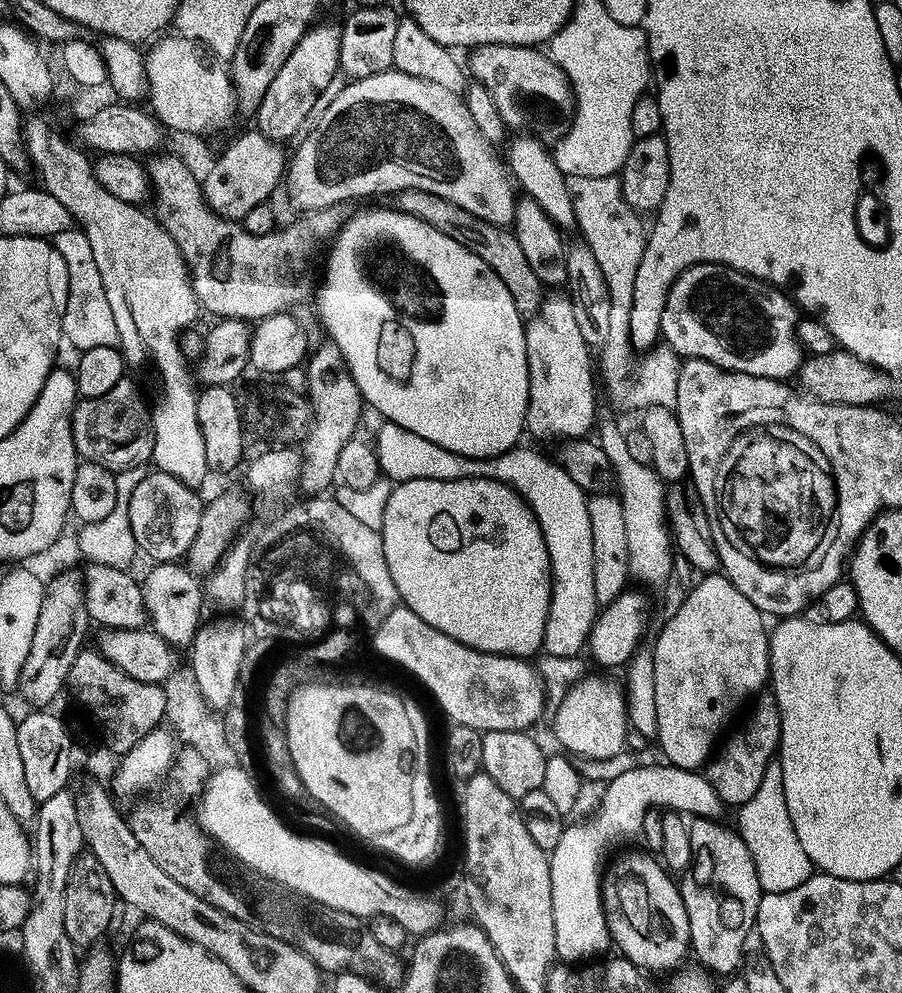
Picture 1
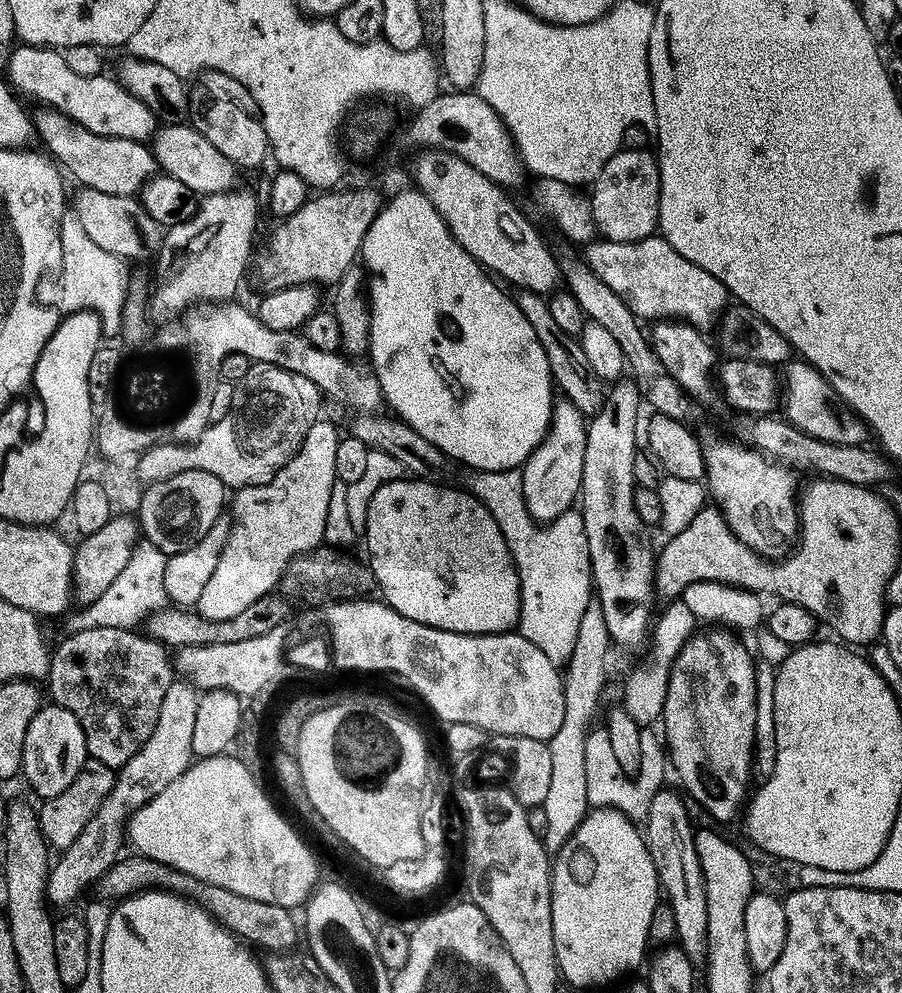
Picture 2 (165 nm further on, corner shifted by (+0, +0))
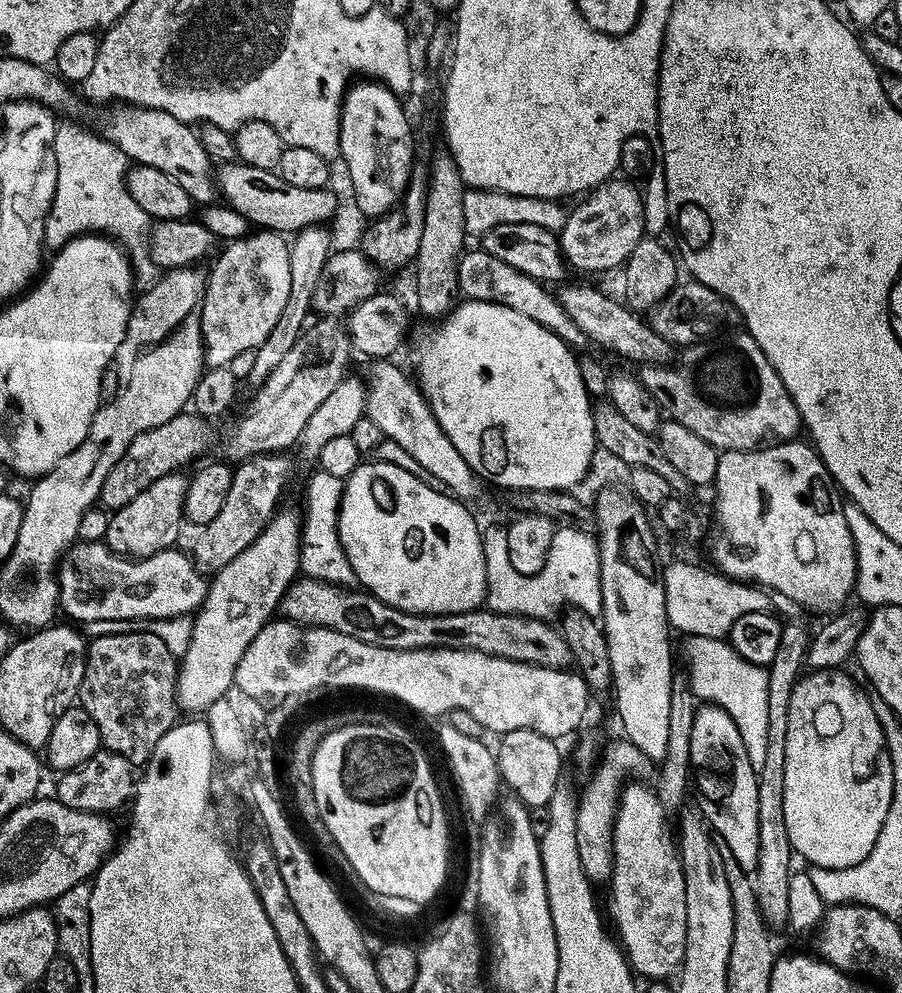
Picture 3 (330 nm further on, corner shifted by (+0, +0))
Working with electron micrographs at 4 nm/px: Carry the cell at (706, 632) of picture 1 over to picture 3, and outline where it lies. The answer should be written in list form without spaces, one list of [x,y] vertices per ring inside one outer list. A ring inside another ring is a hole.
[[[704,702],[699,705],[690,735],[689,758],[694,769],[694,788],[696,784],[697,790],[701,792],[698,805],[704,813],[704,819],[718,837],[719,843],[728,847],[738,866],[742,866],[749,874],[754,873],[759,854],[758,769],[750,762],[750,754],[746,754],[746,742],[742,742],[742,734],[738,734],[734,718],[730,718],[730,714],[726,714],[726,710],[722,710],[717,704]]]

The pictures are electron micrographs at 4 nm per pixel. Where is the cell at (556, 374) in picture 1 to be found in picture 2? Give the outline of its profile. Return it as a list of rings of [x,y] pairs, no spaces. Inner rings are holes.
[[[560,398],[552,405],[552,421],[542,442],[519,469],[522,494],[528,513],[537,522],[558,518],[577,503],[582,486],[582,462],[586,462],[588,420],[568,399]]]

